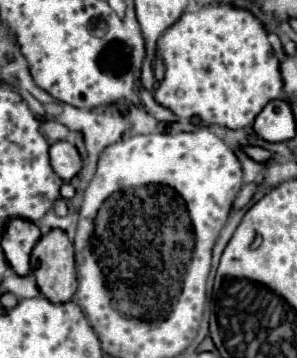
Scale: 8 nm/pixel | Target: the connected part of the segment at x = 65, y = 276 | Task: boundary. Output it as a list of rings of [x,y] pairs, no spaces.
[[[51,230],[39,238],[31,252],[31,272],[43,296],[53,302],[71,300],[77,292],[75,252],[63,230]]]

